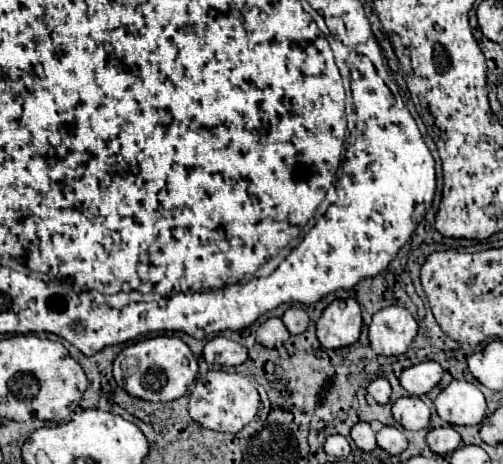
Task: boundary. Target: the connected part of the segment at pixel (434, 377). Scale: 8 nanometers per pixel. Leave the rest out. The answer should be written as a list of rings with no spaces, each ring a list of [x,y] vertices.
[[[423,361],[417,363],[401,373],[401,385],[411,393],[411,395],[425,395],[429,393],[443,377],[443,369],[437,361]]]

